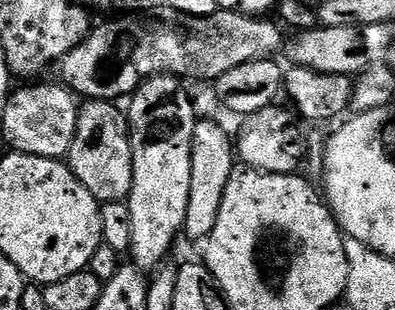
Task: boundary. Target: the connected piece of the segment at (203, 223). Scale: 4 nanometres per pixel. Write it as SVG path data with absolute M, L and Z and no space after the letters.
M197 121L190 148L190 204L186 208L185 235L204 240L211 234L214 224L218 224L218 208L222 208L226 184L230 184L230 176L237 165L234 138L213 122Z

